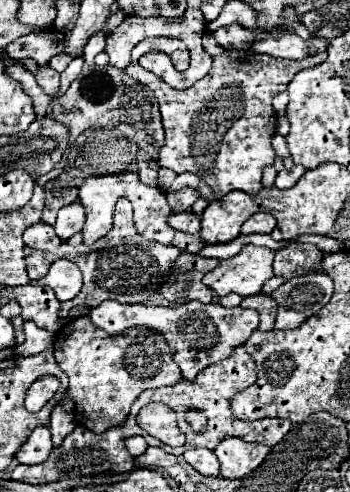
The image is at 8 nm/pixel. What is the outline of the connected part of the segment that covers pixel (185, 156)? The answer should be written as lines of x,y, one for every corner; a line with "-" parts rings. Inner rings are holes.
227,51
217,55
211,71
185,91
169,87
163,79
143,69
137,61
131,61
125,73
145,83
159,101
165,127
165,145
159,151
157,163
173,169
175,173
199,175
203,183
213,189
215,199
221,199
231,189
239,189
249,195
257,195
263,189
263,169
271,167
275,161
271,139
275,135
277,119
271,99
287,89
287,83
299,69
319,65
325,59
325,53
293,61
259,55
255,51

